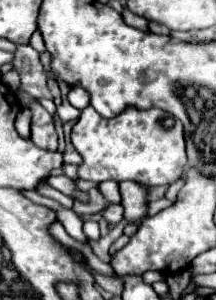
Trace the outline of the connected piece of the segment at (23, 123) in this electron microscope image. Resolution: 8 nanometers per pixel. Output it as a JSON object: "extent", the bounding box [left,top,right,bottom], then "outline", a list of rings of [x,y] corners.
{"extent":[16,109,30,139],"outline":[[[22,109],[16,117],[16,131],[20,133],[20,137],[30,139],[30,109]]]}

